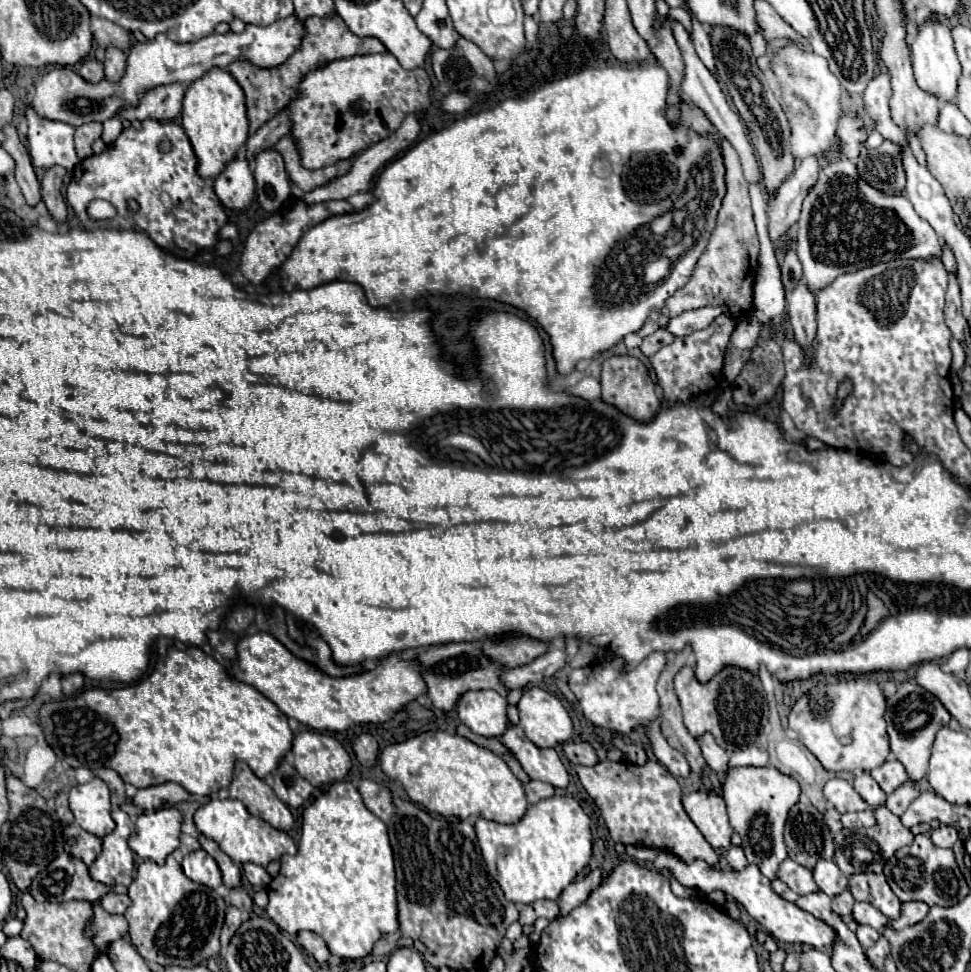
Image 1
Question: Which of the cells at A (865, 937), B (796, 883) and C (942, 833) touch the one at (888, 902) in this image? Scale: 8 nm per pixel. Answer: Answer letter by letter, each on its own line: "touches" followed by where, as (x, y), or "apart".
A: apart
B: apart
C: apart

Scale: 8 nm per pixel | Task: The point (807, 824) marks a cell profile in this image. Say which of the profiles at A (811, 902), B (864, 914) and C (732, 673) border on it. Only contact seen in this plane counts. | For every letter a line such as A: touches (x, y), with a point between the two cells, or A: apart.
A: apart
B: apart
C: apart

